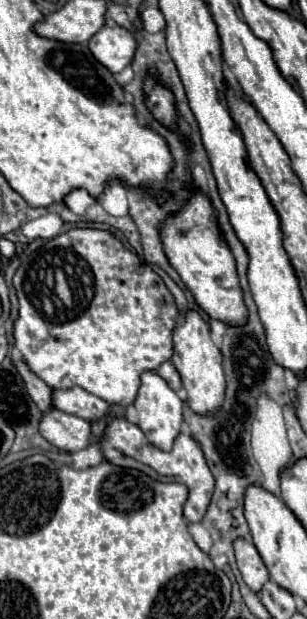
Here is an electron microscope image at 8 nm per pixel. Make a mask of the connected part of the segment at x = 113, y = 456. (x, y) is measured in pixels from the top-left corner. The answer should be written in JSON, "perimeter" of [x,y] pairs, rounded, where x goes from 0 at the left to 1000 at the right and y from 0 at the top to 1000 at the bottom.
{"perimeter":[[[375,674],[342,690],[342,700],[322,709],[322,719],[329,719],[342,745],[355,745],[368,751],[453,758],[453,761],[479,764],[485,771],[498,771],[511,777],[583,777],[583,780],[603,780],[616,787],[616,803],[603,809],[596,829],[603,829],[609,842],[655,842],[661,838],[661,832],[674,826],[674,816],[687,809],[694,790],[700,790],[700,777],[694,777],[694,767],[687,767],[687,761],[674,754],[674,745],[668,745],[655,719],[622,703],[583,700],[557,732],[537,732],[537,729],[511,725],[505,719],[492,719],[485,709],[472,706],[472,700],[440,683],[420,683],[407,674]]]}

